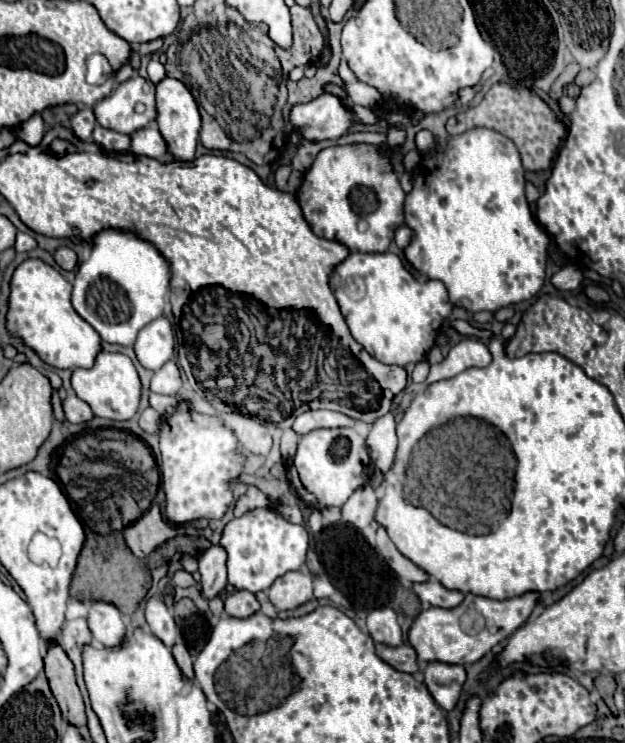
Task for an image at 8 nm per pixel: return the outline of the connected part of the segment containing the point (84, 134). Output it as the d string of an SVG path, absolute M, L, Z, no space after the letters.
M92 108L80 110L80 112L74 114L72 120L70 120L70 130L72 130L74 136L76 136L78 140L82 140L82 142L88 142L88 140L90 140L94 126L96 126L96 118L94 118Z

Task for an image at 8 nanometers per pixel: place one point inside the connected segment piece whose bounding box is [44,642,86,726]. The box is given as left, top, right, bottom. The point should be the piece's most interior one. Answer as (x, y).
(59, 669)

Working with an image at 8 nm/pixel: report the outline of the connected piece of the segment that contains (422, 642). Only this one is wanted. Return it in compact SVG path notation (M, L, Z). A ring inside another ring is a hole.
M466 594L462 604L454 608L428 608L422 610L410 626L408 642L418 654L418 662L444 662L444 664L472 664L488 654L498 642L506 640L518 630L532 608L536 606L538 594L526 594L510 600L492 600L484 596Z

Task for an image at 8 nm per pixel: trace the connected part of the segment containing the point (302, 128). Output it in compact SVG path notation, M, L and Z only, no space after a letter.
M324 94L312 102L296 104L290 110L292 130L288 132L290 144L300 146L300 140L322 142L338 140L352 124L352 114L332 94Z

